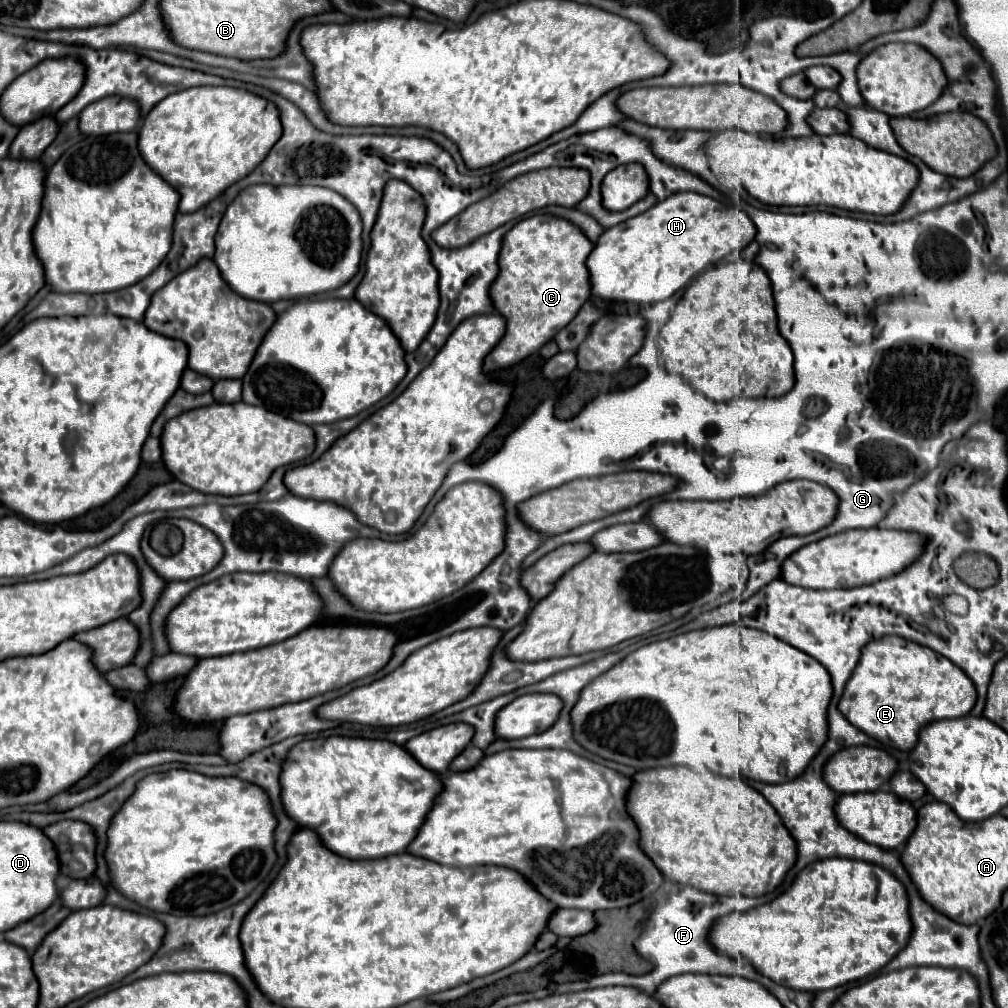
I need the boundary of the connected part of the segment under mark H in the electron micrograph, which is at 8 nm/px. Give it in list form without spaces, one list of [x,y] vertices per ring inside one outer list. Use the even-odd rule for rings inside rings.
[[[692,191],[674,193],[668,199],[658,201],[648,211],[606,229],[598,237],[590,257],[586,259],[592,297],[598,297],[602,301],[622,301],[622,303],[636,303],[636,305],[664,301],[672,297],[678,289],[682,289],[704,267],[724,259],[732,251],[744,249],[754,239],[754,233],[756,233],[754,223],[744,211],[726,207],[706,195],[698,195]]]

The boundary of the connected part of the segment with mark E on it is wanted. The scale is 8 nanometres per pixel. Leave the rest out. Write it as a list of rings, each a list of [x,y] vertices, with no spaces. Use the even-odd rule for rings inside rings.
[[[886,635],[866,643],[862,649],[860,661],[844,687],[838,709],[854,727],[880,741],[884,747],[906,751],[916,745],[922,727],[938,719],[964,717],[974,703],[974,683],[960,667],[954,667],[946,657],[924,645]]]

